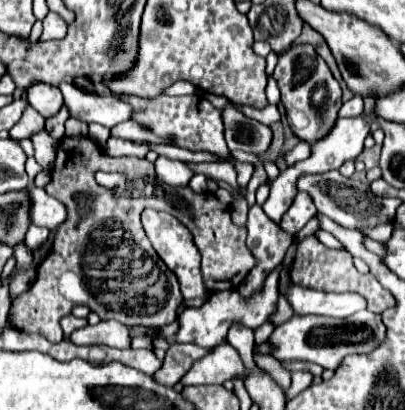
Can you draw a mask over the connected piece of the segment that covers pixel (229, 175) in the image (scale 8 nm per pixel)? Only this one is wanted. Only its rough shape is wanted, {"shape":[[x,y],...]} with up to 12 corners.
{"shape":[[185,162],[195,174],[229,184],[239,190],[235,170],[225,162]]}

